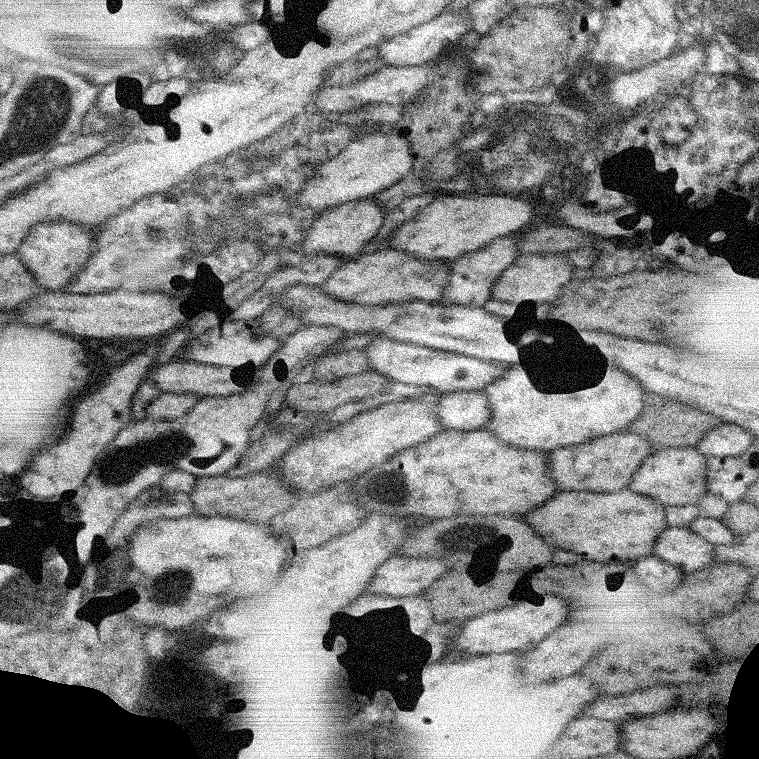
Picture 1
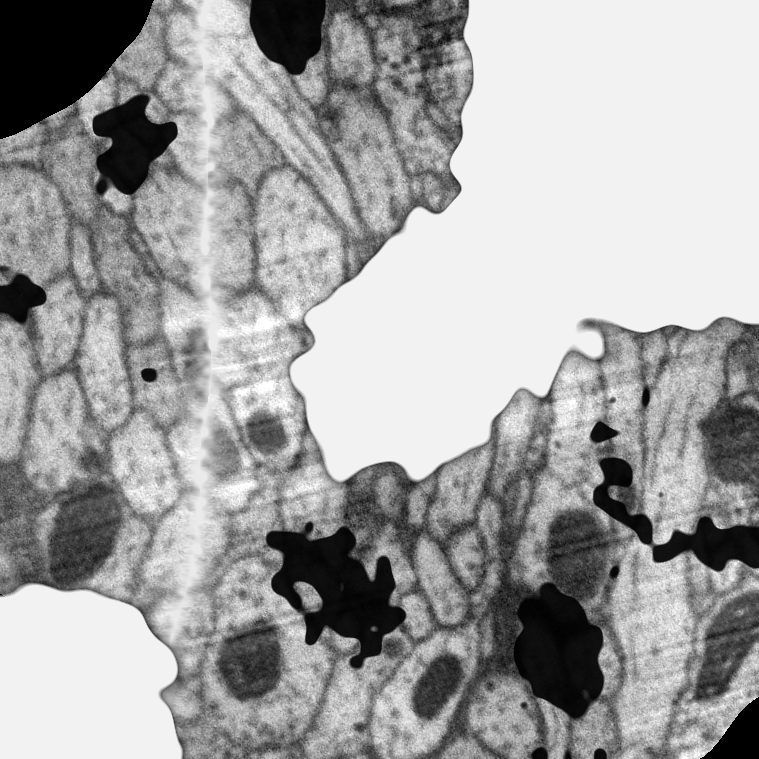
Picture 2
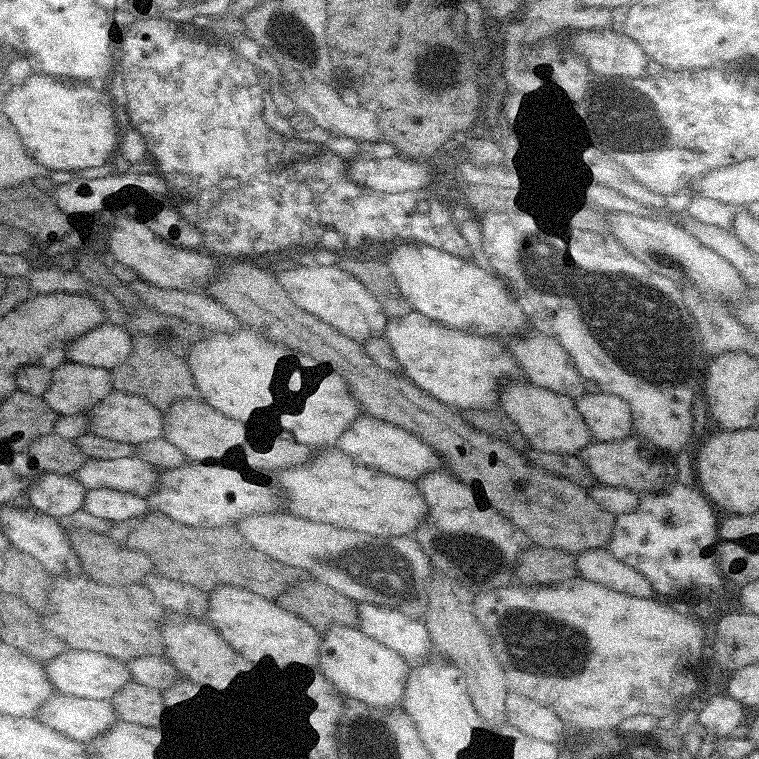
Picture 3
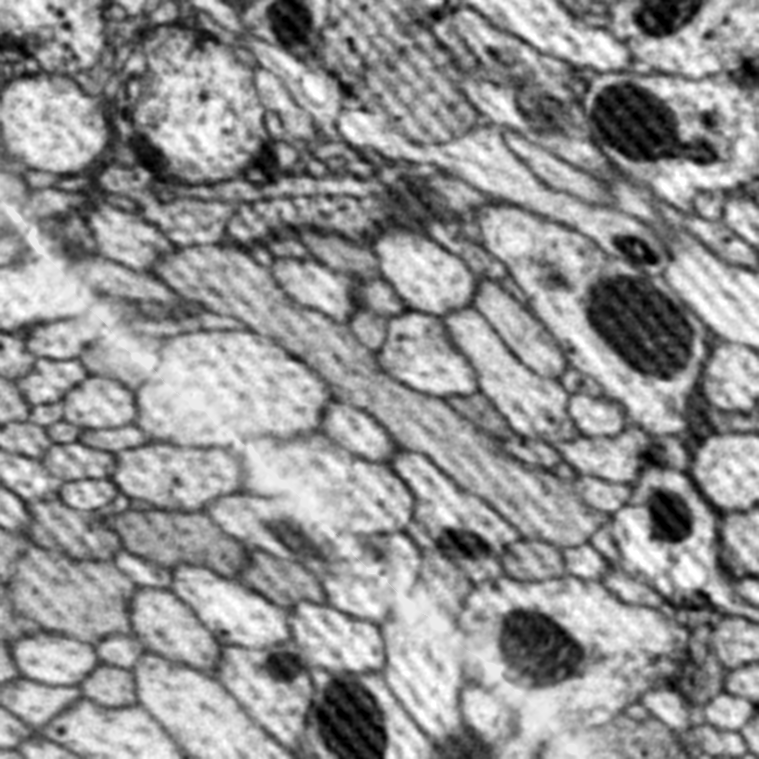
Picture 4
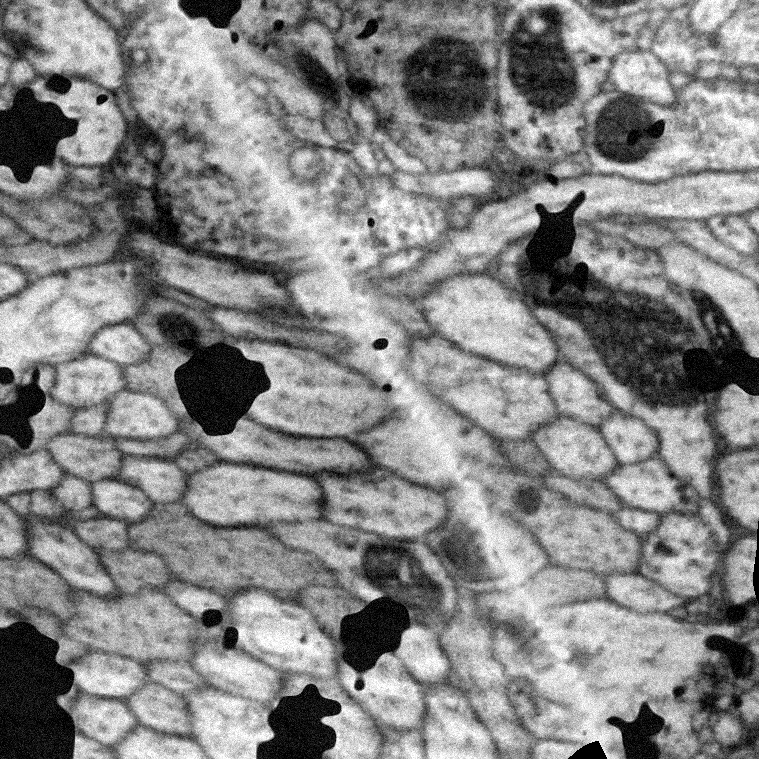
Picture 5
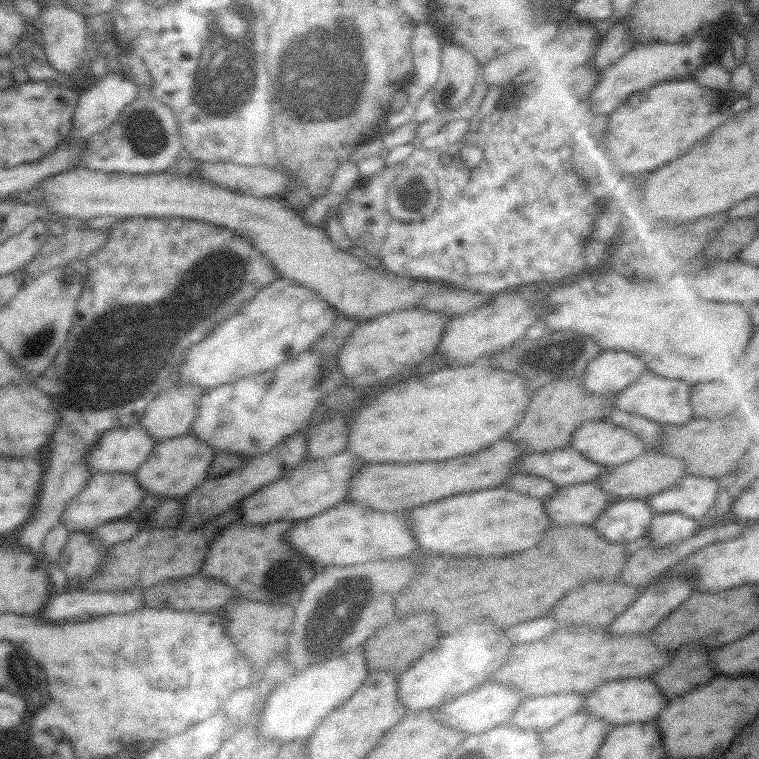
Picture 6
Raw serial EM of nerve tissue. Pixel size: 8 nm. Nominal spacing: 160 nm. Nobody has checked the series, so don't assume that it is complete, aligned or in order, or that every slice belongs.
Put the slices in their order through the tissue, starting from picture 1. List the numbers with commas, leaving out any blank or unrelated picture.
1, 2, 4, 3, 5, 6

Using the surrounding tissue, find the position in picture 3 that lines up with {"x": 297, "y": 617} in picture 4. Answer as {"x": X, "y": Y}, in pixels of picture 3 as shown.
{"x": 304, "y": 624}

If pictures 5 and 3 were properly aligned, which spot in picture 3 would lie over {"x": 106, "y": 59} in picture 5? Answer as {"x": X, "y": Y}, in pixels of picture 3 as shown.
{"x": 111, "y": 68}

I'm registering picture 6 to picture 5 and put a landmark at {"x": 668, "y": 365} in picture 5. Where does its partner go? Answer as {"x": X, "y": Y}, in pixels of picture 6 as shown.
{"x": 101, "y": 364}

